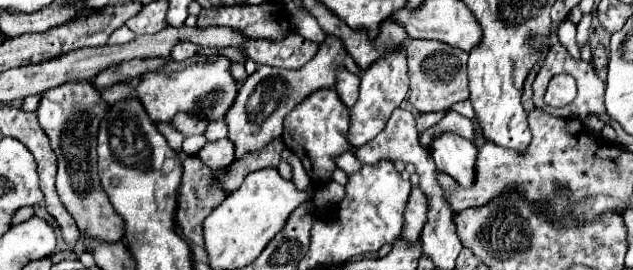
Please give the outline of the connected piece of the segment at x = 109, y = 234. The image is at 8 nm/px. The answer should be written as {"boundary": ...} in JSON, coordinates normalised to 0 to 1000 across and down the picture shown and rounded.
{"boundary":[[[141,304],[100,311],[74,333],[58,400],[62,459],[81,519],[81,548],[90,570],[90,711],[106,785],[122,822],[128,867],[150,874],[166,896],[185,896],[194,874],[194,822],[182,793],[172,733],[153,652],[153,467],[172,393],[160,370],[156,341]]]}

